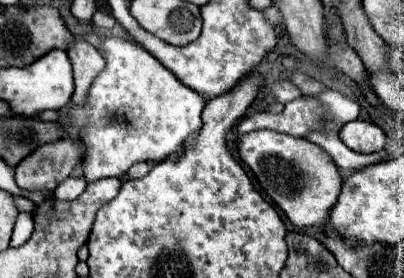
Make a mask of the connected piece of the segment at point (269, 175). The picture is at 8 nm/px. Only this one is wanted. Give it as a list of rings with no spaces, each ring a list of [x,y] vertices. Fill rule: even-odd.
[[[276,131],[246,133],[240,135],[240,157],[254,171],[260,187],[268,193],[268,197],[298,227],[324,223],[328,211],[338,201],[342,189],[338,167],[332,163],[332,159],[328,159],[328,155],[324,155],[324,151],[320,151],[314,143],[308,143],[304,137],[280,135]]]

